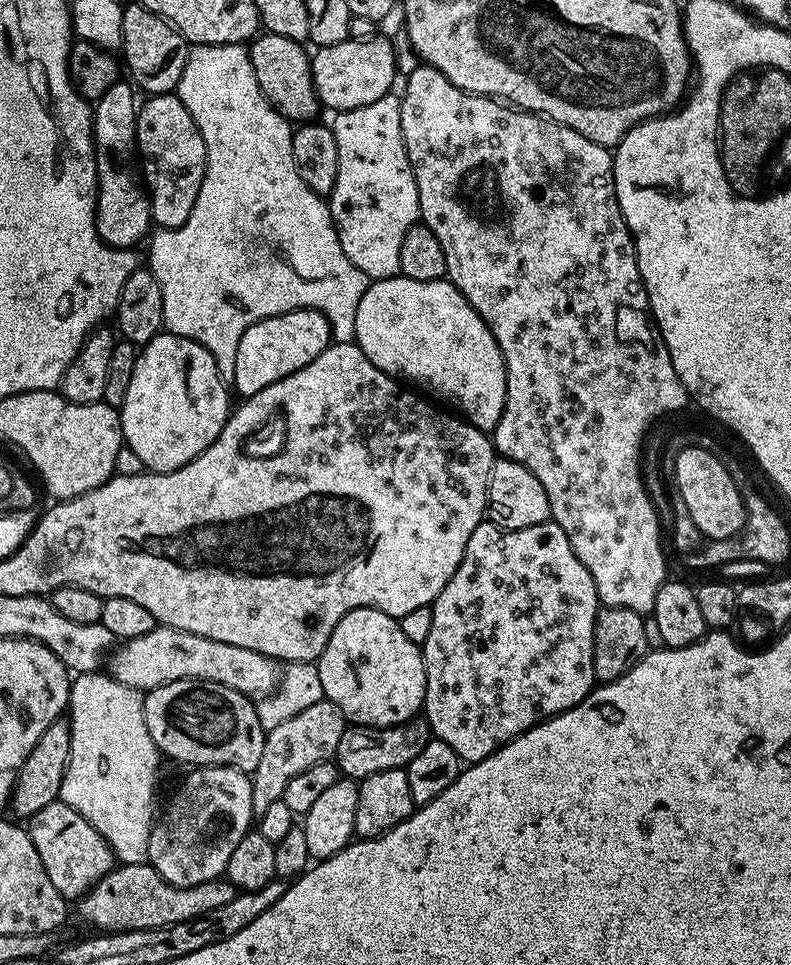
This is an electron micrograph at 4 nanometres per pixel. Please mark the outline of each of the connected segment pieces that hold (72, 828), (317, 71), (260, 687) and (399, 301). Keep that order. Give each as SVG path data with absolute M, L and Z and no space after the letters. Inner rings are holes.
M61 799L38 810L38 814L27 821L26 827L28 837L34 842L34 850L38 850L38 858L42 858L42 866L46 866L46 875L50 882L54 882L54 890L66 898L83 896L114 867L114 853L102 834L98 834L78 810Z
M377 34L370 42L346 39L334 46L316 48L311 62L316 93L325 109L345 112L358 106L370 106L370 102L378 102L378 98L393 91L396 52L390 41L383 40L383 35Z
M163 626L150 630L150 634L142 634L133 640L123 641L107 657L106 668L118 682L137 690L151 690L179 680L205 680L206 682L218 682L222 686L230 686L230 690L238 690L238 694L249 698L263 698L277 691L282 675L277 661L258 654L254 650L246 650L246 646L230 646L230 642L214 642L214 638L202 638L186 630Z
M397 274L385 280L371 281L366 294L362 294L362 302L358 302L354 343L387 376L395 376L437 401L449 400L453 404L451 407L468 423L483 432L495 433L506 402L504 355L486 322L451 280L418 282Z

